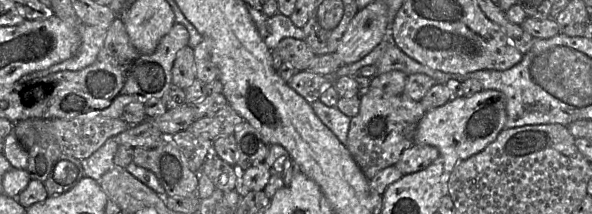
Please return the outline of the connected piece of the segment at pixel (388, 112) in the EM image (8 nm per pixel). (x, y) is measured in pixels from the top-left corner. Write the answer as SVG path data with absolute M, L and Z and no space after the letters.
M371 90L360 96L360 110L351 118L346 148L367 179L370 180L379 171L395 165L402 153L414 144L417 126L425 113L420 101L413 101L404 94L384 95L379 90Z

